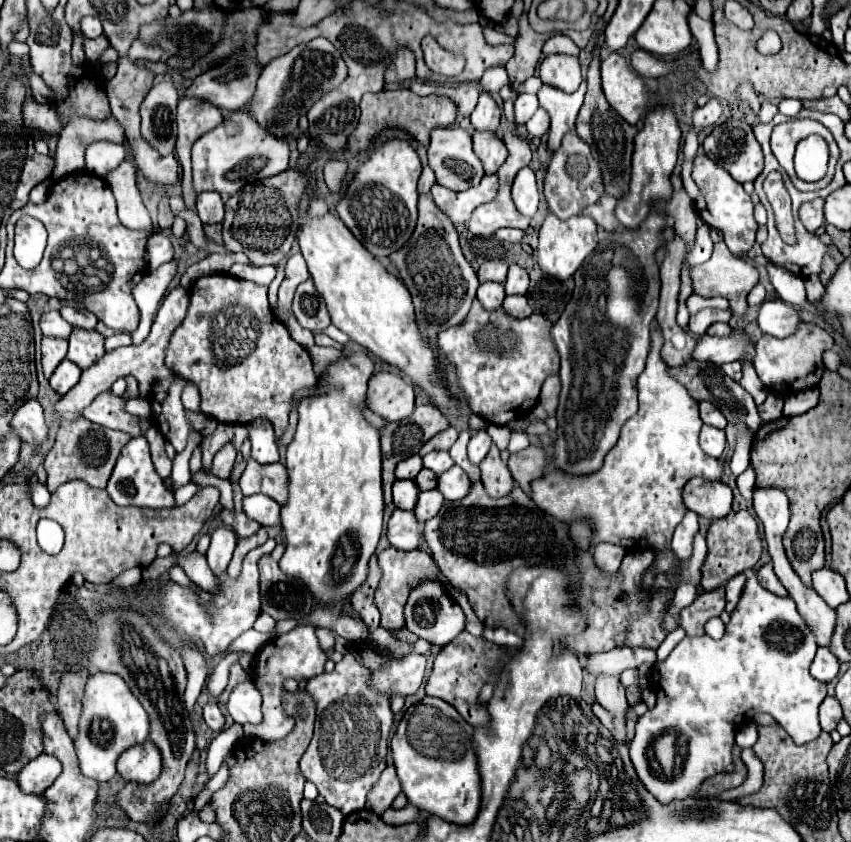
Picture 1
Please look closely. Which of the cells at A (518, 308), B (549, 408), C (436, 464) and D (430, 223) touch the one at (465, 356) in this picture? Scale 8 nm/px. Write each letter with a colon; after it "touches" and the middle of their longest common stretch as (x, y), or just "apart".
A: touches (513, 316)
B: touches (540, 390)
C: apart
D: touches (457, 324)

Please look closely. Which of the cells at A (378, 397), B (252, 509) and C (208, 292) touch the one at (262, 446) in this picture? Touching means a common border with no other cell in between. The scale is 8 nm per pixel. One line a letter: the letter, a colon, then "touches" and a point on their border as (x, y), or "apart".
A: apart
B: apart
C: touches (266, 420)

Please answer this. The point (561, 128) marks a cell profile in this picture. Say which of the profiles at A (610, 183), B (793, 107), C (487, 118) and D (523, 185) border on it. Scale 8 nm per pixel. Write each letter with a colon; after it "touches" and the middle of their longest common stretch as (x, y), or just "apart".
A: touches (579, 110)
B: apart
C: apart
D: apart

